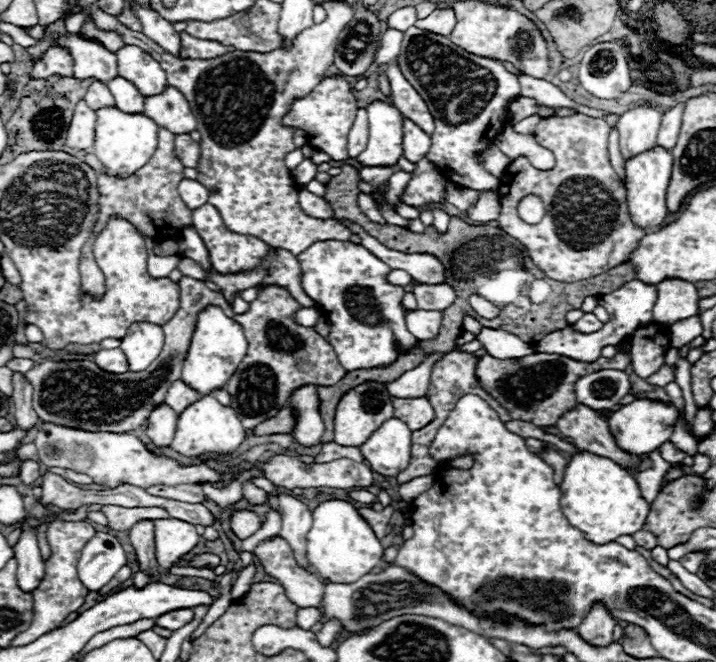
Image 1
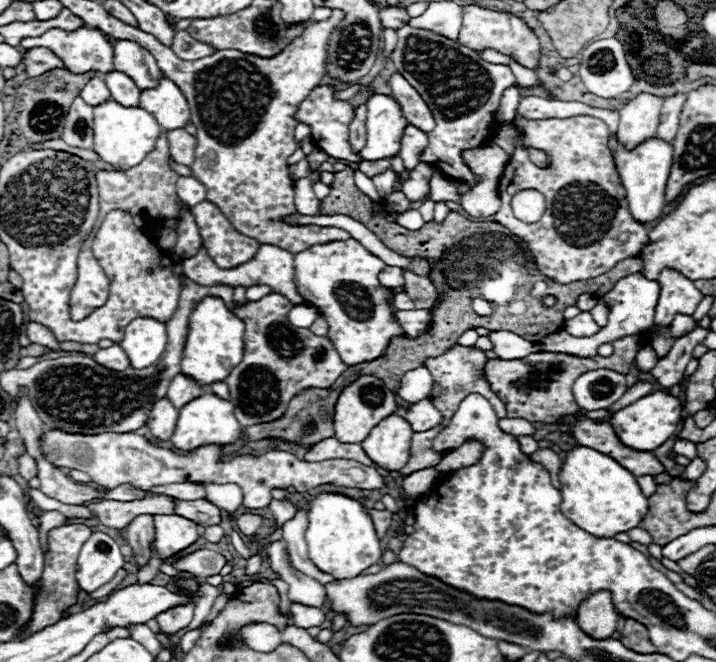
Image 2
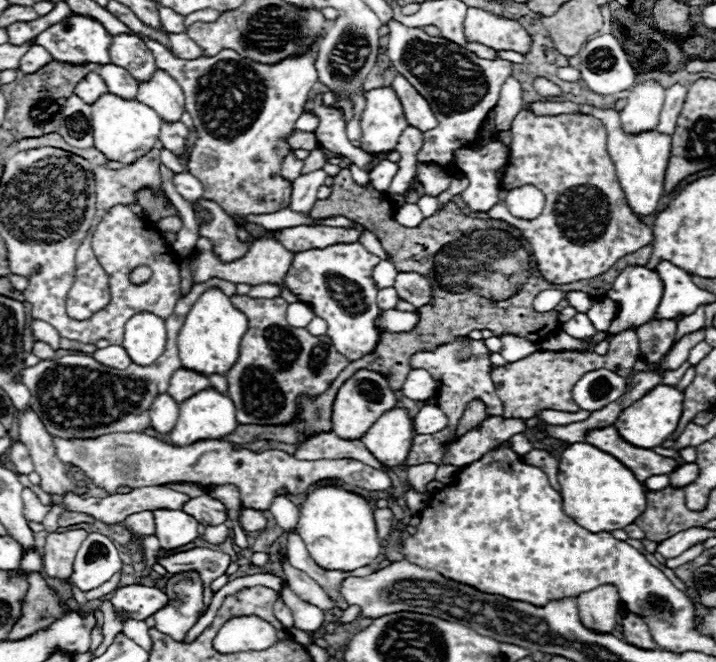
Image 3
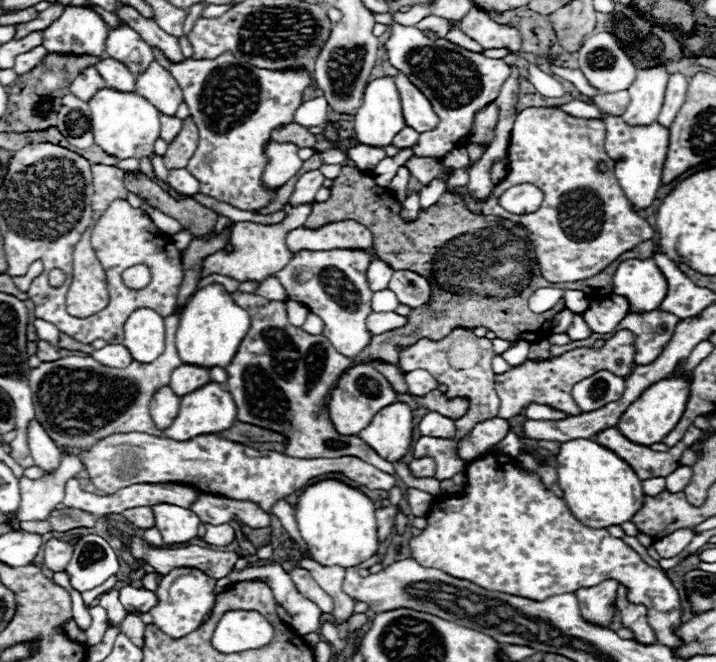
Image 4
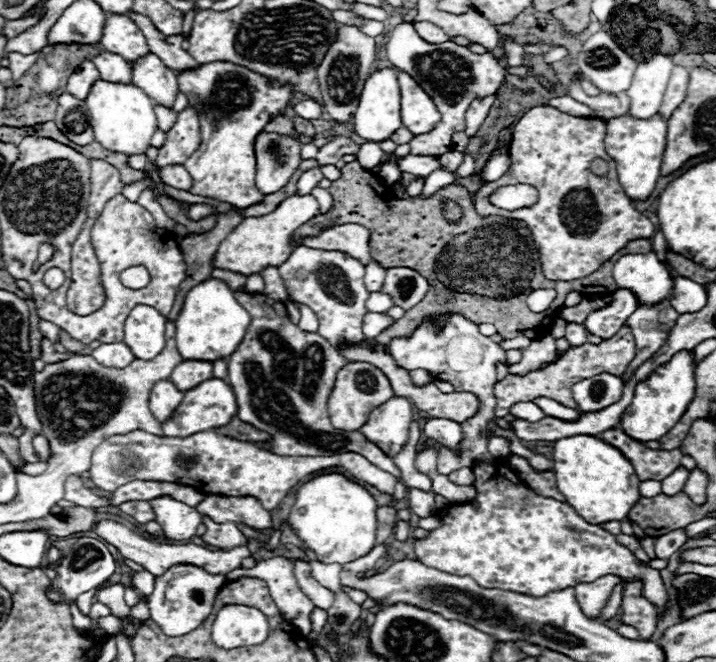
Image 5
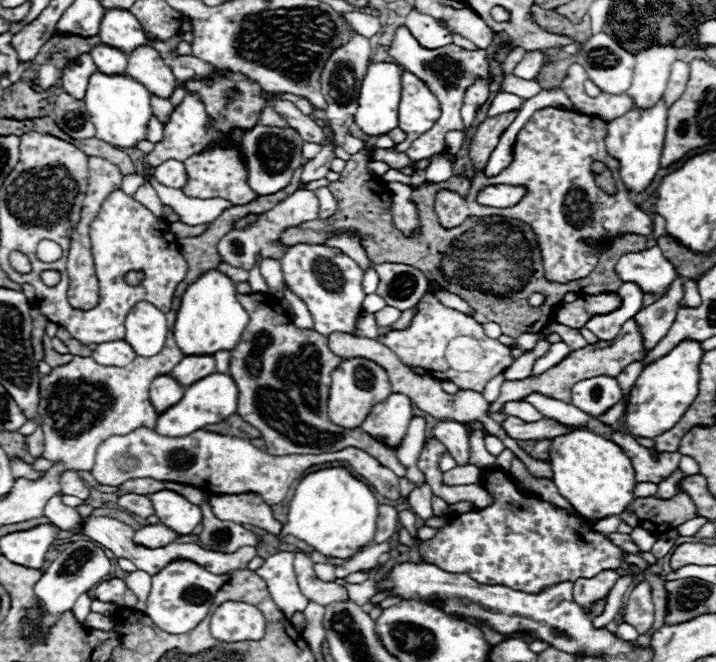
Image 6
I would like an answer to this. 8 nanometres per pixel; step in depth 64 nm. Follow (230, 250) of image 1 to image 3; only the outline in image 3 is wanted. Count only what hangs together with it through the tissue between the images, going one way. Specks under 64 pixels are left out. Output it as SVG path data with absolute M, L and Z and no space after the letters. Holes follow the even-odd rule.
M200 200L198 206L210 214L210 220L200 226L200 236L212 242L212 252L226 264L242 258L248 252L248 242L238 240L236 222L216 204L208 200Z

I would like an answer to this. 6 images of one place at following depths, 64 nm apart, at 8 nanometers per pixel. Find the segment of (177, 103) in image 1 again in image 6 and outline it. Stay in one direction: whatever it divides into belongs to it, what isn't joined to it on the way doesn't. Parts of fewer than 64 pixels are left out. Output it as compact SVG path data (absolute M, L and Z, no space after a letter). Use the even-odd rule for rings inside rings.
M150 46L138 48L136 52L132 52L132 56L128 56L128 74L140 84L144 84L150 94L166 100L170 100L172 92L178 86L172 70Z

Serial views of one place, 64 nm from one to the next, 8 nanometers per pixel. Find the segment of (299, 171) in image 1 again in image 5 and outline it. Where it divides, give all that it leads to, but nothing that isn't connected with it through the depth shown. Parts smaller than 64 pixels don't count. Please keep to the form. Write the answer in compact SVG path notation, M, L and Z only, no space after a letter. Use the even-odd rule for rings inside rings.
M262 132L256 138L256 188L264 194L278 192L300 166L300 142L290 136Z

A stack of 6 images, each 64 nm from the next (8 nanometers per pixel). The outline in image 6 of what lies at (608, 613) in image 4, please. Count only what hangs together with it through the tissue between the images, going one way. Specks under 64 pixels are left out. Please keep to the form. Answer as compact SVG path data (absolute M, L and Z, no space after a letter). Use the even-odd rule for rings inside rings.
M600 572L600 576L594 576L594 580L576 580L574 600L584 608L584 612L590 612L594 602L604 600L608 596L618 578L620 578L618 572Z

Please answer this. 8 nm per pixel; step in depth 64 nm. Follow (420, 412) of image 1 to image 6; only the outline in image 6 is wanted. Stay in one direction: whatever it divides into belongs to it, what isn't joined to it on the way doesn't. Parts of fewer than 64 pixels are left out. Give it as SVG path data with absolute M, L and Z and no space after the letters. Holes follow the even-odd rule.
M440 420L432 428L432 436L436 436L446 446L446 450L454 456L454 460L458 464L468 464L468 456L470 456L468 436L466 436L466 430L460 422Z

